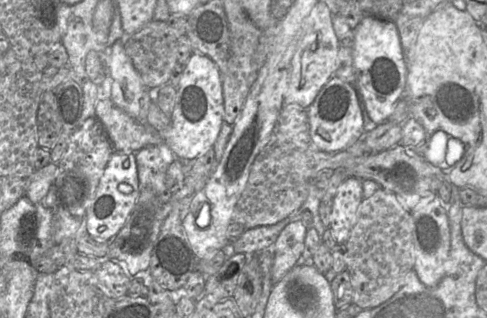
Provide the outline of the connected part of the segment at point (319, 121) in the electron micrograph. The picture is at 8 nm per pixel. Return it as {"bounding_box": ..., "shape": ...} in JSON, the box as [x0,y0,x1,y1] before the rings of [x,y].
{"bounding_box":[306,75,366,153],"shape":[[[335,75],[322,87],[306,112],[311,145],[318,150],[329,153],[346,150],[366,133],[354,88]]]}

